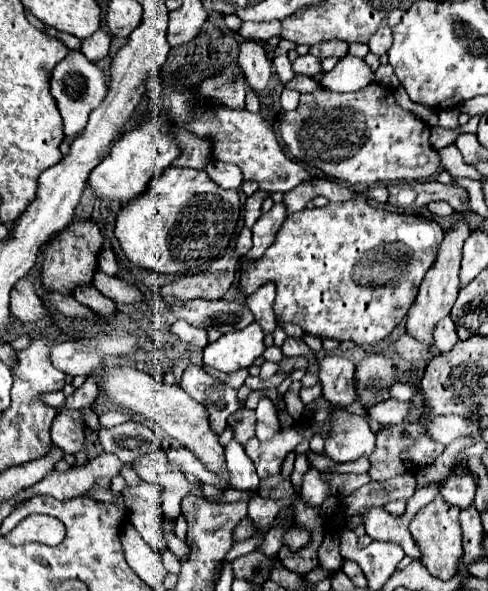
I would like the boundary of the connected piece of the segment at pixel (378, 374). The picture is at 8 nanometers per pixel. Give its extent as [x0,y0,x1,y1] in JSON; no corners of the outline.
[347,356,395,416]

